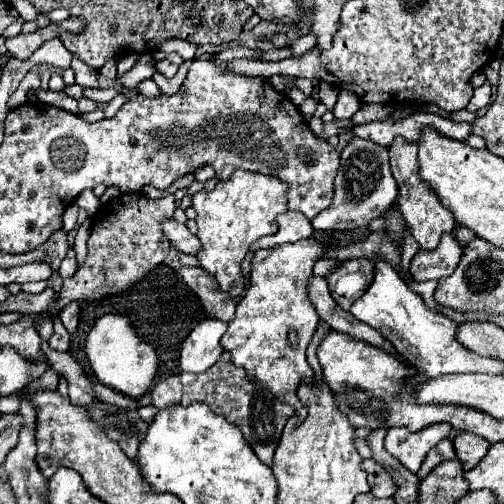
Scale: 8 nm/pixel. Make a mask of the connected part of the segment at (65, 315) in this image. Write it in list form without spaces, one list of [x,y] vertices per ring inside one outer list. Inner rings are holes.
[[[76,302],[70,303],[59,313],[60,320],[72,336],[77,331],[79,314],[80,306]]]

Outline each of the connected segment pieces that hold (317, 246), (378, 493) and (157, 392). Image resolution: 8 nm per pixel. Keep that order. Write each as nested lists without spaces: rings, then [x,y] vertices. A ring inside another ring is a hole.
[[[306,238],[306,240],[298,240],[294,244],[282,244],[282,246],[274,246],[268,250],[256,250],[254,256],[258,256],[258,258],[252,260],[248,288],[244,290],[244,296],[236,306],[234,322],[228,324],[228,330],[222,336],[222,348],[224,348],[224,352],[230,352],[234,366],[246,370],[246,376],[250,380],[270,388],[270,392],[274,392],[274,396],[278,396],[278,400],[282,400],[284,404],[294,406],[298,421],[302,422],[306,418],[308,410],[306,407],[302,407],[300,400],[296,398],[296,390],[298,390],[300,382],[310,384],[314,380],[314,372],[306,360],[306,348],[308,348],[308,344],[316,332],[318,320],[320,320],[312,302],[306,298],[306,280],[312,276],[314,262],[322,256],[322,244],[316,242],[314,238]],[[290,330],[294,330],[298,336],[296,346],[292,346],[288,342]]]
[[[362,460],[362,470],[368,474],[368,484],[370,484],[370,492],[376,498],[390,498],[396,490],[392,478],[386,474],[386,470],[374,462],[374,460]]]
[[[178,374],[166,376],[162,380],[158,380],[152,388],[150,388],[150,398],[152,404],[156,408],[166,408],[168,404],[178,404],[180,396],[182,396],[182,384],[178,380]]]

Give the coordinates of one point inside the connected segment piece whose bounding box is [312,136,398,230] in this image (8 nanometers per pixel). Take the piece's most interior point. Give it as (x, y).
(365, 187)

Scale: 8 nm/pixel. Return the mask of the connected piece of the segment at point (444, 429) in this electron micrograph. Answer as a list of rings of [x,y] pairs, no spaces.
[[[430,424],[430,428],[422,428],[422,432],[410,432],[408,428],[390,428],[384,438],[384,446],[410,472],[418,472],[426,452],[434,448],[442,438],[446,438],[448,432],[450,424]]]

